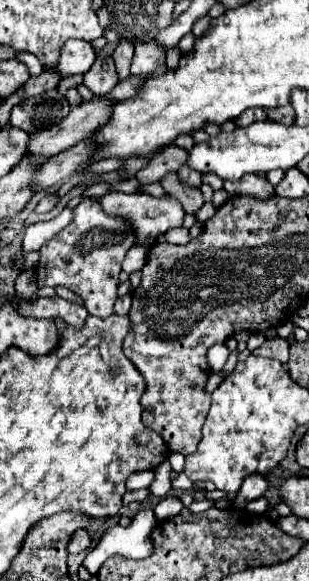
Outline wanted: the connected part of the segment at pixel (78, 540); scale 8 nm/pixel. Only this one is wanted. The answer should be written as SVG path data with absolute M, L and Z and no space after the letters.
M81 529L75 533L75 537L71 537L69 553L83 553L85 549L89 549L89 545L91 545L91 537L85 529Z

